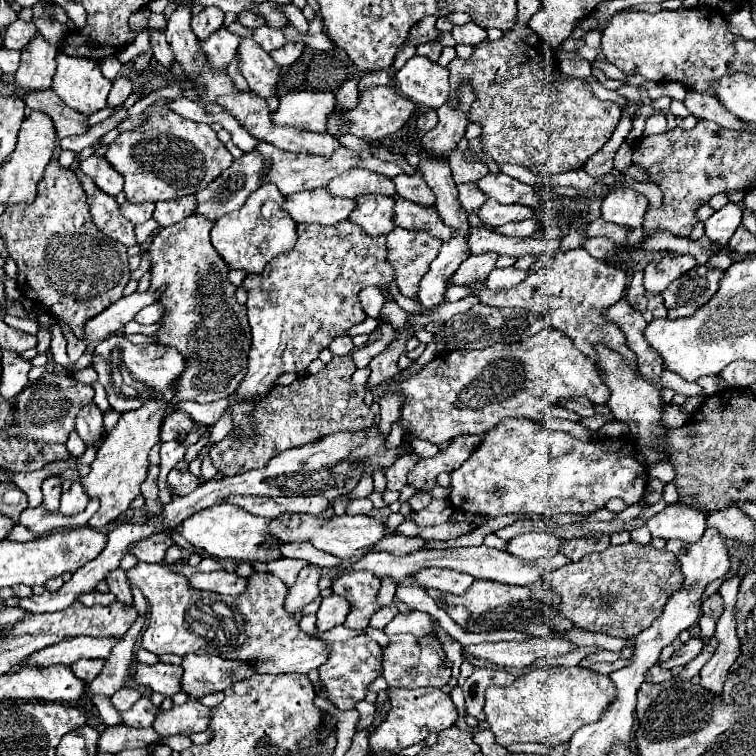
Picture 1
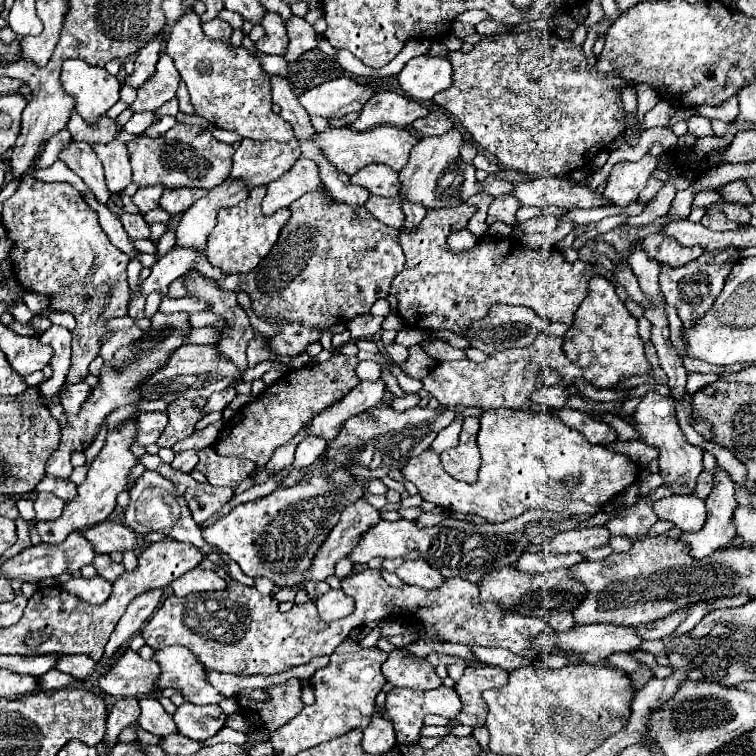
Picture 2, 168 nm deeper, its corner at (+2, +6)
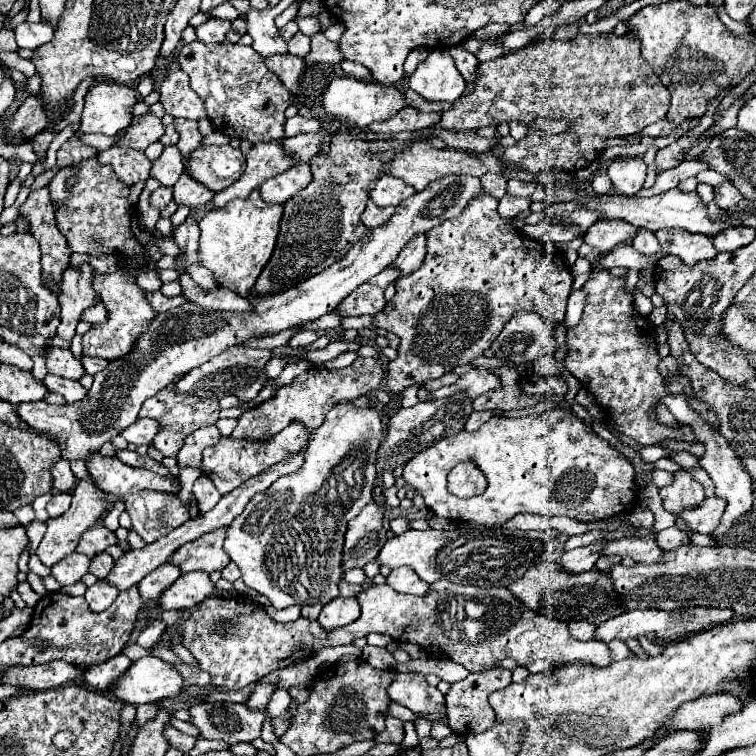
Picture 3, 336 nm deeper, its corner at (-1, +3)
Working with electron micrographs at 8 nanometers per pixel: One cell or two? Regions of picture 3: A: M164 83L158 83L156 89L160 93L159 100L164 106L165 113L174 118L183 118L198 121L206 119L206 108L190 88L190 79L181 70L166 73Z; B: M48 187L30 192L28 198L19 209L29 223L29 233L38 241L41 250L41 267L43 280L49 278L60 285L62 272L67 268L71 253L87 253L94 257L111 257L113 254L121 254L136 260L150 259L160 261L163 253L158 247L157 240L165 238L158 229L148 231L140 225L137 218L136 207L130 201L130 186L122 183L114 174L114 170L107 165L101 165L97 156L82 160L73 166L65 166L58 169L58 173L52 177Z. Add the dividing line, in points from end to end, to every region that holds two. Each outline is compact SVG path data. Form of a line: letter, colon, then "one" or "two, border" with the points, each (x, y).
A: one
B: two, border (47, 187), (49, 199), (53, 204), (56, 226), (63, 235), (71, 252)

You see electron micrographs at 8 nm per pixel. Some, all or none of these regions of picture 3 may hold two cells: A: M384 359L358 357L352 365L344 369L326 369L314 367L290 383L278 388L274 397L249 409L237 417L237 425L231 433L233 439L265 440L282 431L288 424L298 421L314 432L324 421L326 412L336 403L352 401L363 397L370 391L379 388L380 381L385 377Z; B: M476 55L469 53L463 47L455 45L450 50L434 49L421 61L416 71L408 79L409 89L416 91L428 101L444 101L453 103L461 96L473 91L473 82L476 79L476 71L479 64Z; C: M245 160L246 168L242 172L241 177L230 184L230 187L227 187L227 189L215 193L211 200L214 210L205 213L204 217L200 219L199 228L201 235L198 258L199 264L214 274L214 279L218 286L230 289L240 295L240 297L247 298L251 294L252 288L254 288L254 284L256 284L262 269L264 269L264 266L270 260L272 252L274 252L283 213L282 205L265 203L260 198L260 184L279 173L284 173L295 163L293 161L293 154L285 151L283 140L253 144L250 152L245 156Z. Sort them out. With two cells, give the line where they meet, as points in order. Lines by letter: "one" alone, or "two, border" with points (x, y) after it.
A: one
B: two, border (449, 50), (451, 59), (465, 82), (466, 87), (463, 90), (463, 94)
C: two, border (258, 189), (255, 188), (244, 198), (232, 198), (222, 206), (214, 209)

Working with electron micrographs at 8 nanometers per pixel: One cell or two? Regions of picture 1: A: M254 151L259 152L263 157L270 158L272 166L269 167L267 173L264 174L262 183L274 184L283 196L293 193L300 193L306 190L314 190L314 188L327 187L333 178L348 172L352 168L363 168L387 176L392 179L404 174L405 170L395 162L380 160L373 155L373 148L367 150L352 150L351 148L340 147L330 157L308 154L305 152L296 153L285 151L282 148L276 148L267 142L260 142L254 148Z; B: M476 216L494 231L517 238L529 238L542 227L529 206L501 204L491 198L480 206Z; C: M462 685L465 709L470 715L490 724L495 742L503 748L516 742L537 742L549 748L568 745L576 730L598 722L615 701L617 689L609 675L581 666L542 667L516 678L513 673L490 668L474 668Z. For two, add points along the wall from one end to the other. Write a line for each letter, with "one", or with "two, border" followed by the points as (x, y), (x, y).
A: one
B: two, border (533, 217), (513, 221), (493, 227)
C: two, border (516, 679), (506, 686), (492, 685), (483, 694), (483, 710), (486, 719)

